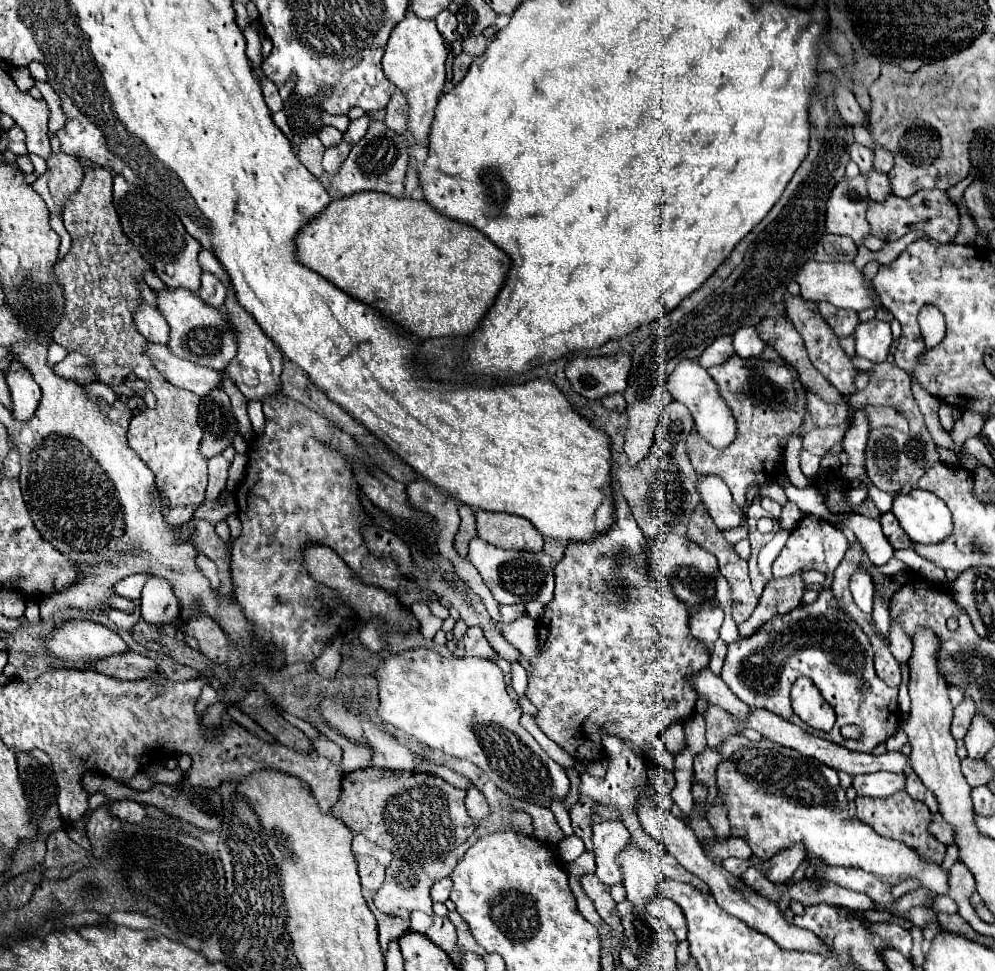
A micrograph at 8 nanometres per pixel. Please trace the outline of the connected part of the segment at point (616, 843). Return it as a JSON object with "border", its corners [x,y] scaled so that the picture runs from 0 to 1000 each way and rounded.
{"border":[[[608,846],[596,850],[596,870],[600,883],[598,901],[606,909],[620,911],[626,907],[626,899],[620,889],[620,883],[632,870],[632,866],[634,860],[624,846]]]}

